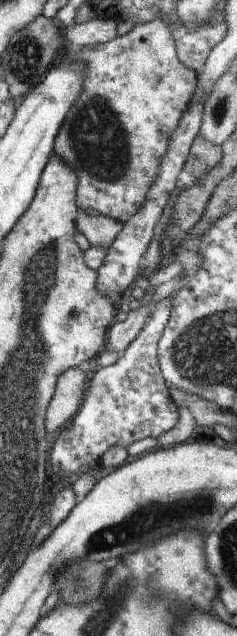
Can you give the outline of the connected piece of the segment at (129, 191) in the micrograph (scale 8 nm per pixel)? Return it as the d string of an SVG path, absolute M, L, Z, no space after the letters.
M159 19L134 26L125 35L117 35L97 46L83 48L64 42L58 61L64 60L82 61L85 79L81 93L57 135L55 155L70 165L77 175L77 206L82 211L94 209L116 221L127 222L141 208L147 191L157 178L168 142L197 89L198 73L178 59L171 29Z

